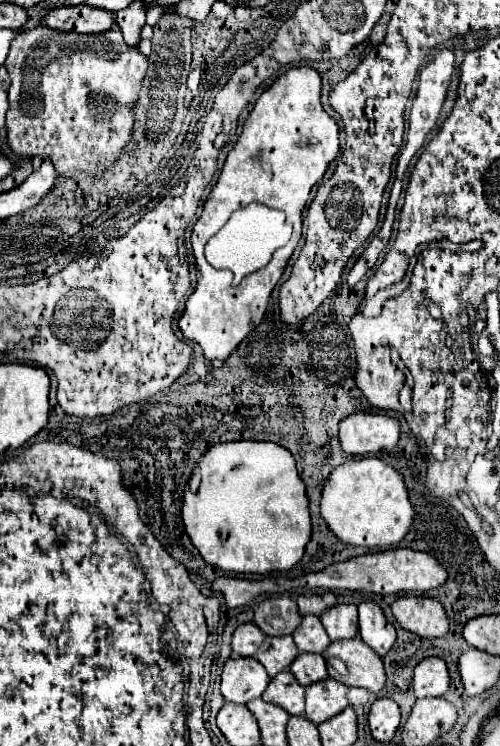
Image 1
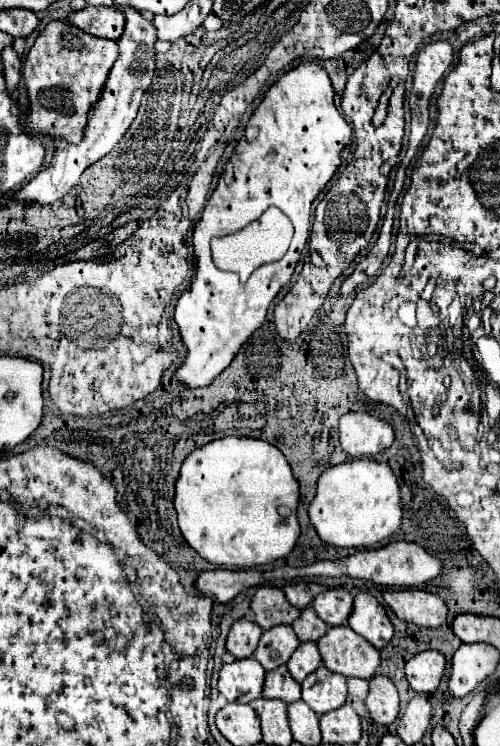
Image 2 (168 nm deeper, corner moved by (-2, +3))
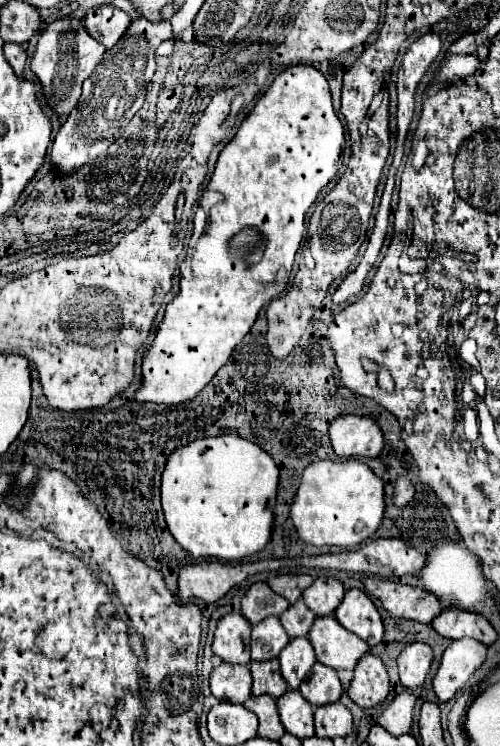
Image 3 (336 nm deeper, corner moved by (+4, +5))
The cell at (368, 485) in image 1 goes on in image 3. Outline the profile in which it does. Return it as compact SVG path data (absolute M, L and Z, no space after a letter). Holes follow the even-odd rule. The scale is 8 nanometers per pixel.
M319 460L303 470L301 484L291 502L289 516L303 542L313 546L355 548L369 540L383 522L385 494L383 480L359 460Z

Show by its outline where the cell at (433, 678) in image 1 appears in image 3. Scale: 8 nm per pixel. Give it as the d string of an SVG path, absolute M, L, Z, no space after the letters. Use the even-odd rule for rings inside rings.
M423 642L409 644L397 658L401 684L405 688L421 686L431 668L431 660L433 660L433 650L429 644L423 644Z

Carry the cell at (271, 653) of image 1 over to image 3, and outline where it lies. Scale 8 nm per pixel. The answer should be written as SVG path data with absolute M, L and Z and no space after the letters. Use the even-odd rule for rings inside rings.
M277 616L265 618L261 624L253 626L251 632L251 658L253 660L271 660L289 642L289 634L283 630Z

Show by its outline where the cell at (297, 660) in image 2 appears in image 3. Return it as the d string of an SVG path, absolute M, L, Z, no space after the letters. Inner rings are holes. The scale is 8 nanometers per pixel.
M291 638L289 644L279 654L281 662L281 674L289 688L297 690L303 682L305 674L311 670L311 666L317 662L313 646L307 638Z

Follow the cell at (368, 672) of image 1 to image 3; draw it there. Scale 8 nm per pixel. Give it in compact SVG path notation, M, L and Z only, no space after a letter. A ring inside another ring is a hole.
M333 614L317 616L307 638L315 648L317 662L335 670L353 670L359 658L369 652L369 646L345 630Z

